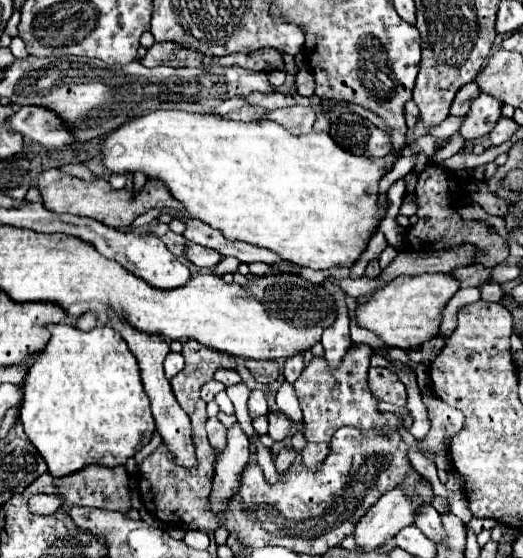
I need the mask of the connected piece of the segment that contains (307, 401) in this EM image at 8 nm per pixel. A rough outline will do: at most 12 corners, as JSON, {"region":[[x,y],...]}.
{"region":[[351,345],[337,367],[311,357],[293,383],[305,439],[339,427],[399,429],[369,391],[373,351]]}

